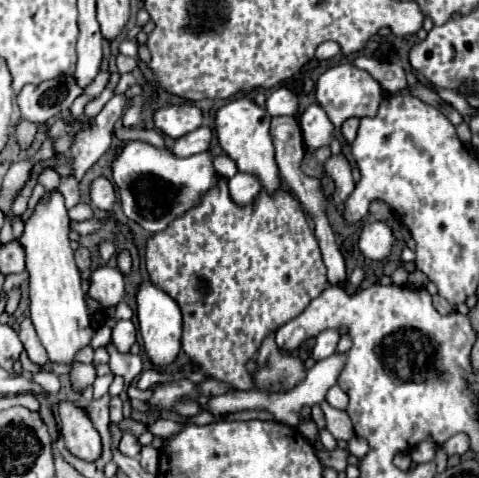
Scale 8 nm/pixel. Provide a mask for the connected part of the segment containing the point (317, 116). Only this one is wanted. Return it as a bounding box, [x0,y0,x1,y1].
[300,104,334,150]

